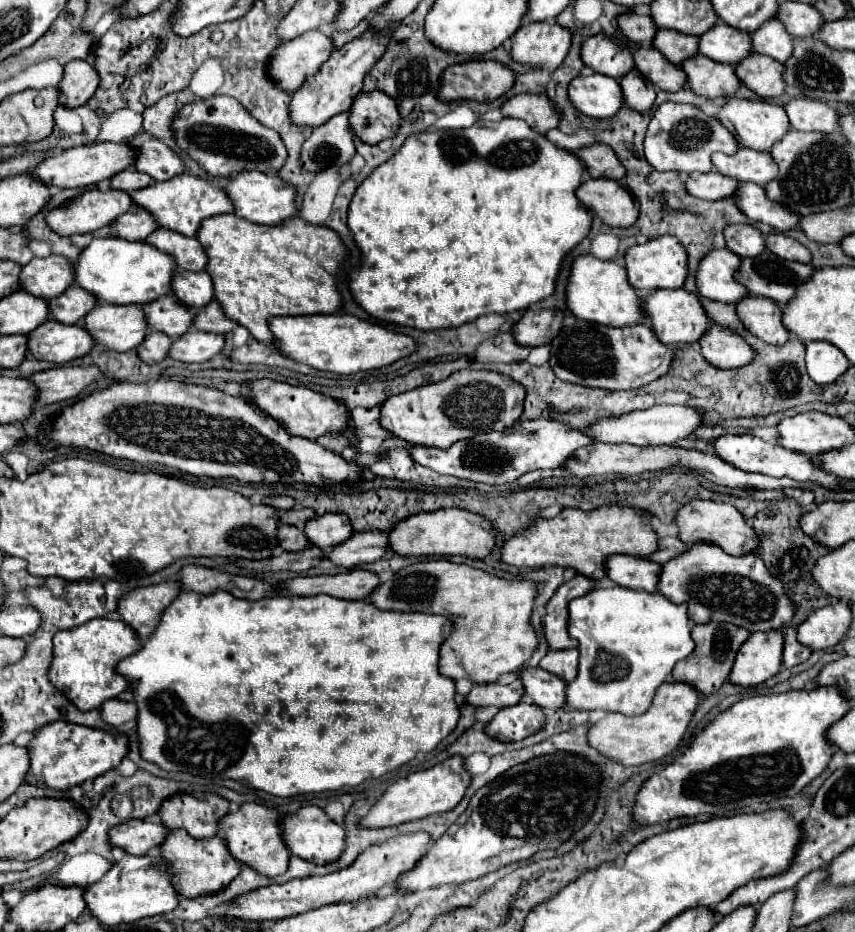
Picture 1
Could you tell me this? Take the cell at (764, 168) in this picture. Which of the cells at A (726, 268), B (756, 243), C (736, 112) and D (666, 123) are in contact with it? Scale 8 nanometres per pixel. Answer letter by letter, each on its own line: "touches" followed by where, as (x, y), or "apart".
A: apart
B: apart
C: touches (754, 149)
D: touches (723, 153)

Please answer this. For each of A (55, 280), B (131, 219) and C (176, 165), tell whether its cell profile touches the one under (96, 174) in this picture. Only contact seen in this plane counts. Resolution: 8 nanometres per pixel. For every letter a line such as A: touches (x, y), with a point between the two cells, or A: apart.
A: apart
B: apart
C: touches (134, 155)

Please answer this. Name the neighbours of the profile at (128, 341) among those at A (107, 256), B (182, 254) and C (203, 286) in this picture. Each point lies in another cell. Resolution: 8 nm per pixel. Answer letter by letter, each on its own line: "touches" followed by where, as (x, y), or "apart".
A: touches (120, 304)
B: apart
C: apart

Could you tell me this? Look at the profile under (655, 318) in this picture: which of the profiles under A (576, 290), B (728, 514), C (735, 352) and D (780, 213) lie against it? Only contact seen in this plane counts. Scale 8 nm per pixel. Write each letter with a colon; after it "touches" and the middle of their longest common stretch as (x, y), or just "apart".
A: touches (640, 307)
B: apart
C: touches (704, 332)
D: apart

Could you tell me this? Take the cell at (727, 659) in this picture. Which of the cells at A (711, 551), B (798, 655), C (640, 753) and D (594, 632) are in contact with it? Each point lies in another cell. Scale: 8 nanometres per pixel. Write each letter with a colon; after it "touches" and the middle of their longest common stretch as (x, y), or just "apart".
A: touches (725, 622)
B: apart
C: touches (690, 684)
D: touches (685, 656)

